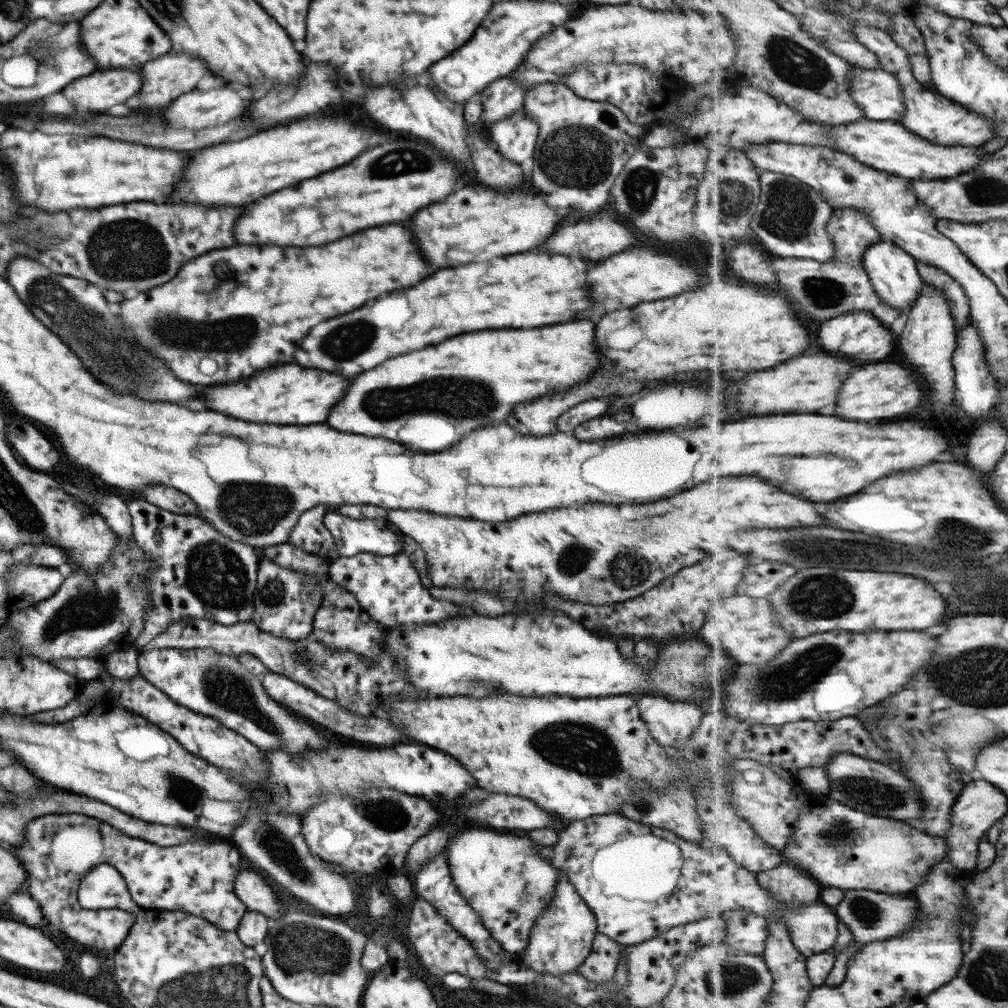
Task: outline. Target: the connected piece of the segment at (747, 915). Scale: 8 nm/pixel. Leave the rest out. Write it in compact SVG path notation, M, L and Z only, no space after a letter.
M731 910L723 913L722 918L728 922L724 942L749 954L762 955L766 952L766 940L770 933L767 918L747 910Z

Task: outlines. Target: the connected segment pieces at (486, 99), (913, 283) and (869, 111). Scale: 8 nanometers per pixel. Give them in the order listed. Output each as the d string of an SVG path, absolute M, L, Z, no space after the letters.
M508 75L490 82L479 92L482 106L479 118L483 126L490 129L496 121L505 120L520 109L527 91Z
M880 239L865 251L862 265L866 268L867 274L870 275L871 282L877 291L877 295L891 306L893 309L905 310L915 306L915 303L921 298L923 288L926 283L918 269L918 261L914 256L907 254L900 246L894 242Z
M855 66L851 73L850 93L867 119L900 121L905 114L907 103L902 83L886 70Z

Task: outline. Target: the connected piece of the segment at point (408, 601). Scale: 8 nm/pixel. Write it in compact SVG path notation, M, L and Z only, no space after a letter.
M359 552L348 557L339 556L329 563L327 574L328 580L333 585L339 585L351 593L360 607L383 627L406 626L407 628L457 617L463 614L463 610L477 612L467 605L454 605L452 602L431 597L427 588L421 585L407 553L379 556Z

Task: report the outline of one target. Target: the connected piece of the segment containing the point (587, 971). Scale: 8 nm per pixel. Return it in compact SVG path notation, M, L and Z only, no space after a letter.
M596 933L590 953L576 971L580 972L585 980L591 982L612 980L622 947L608 936Z

